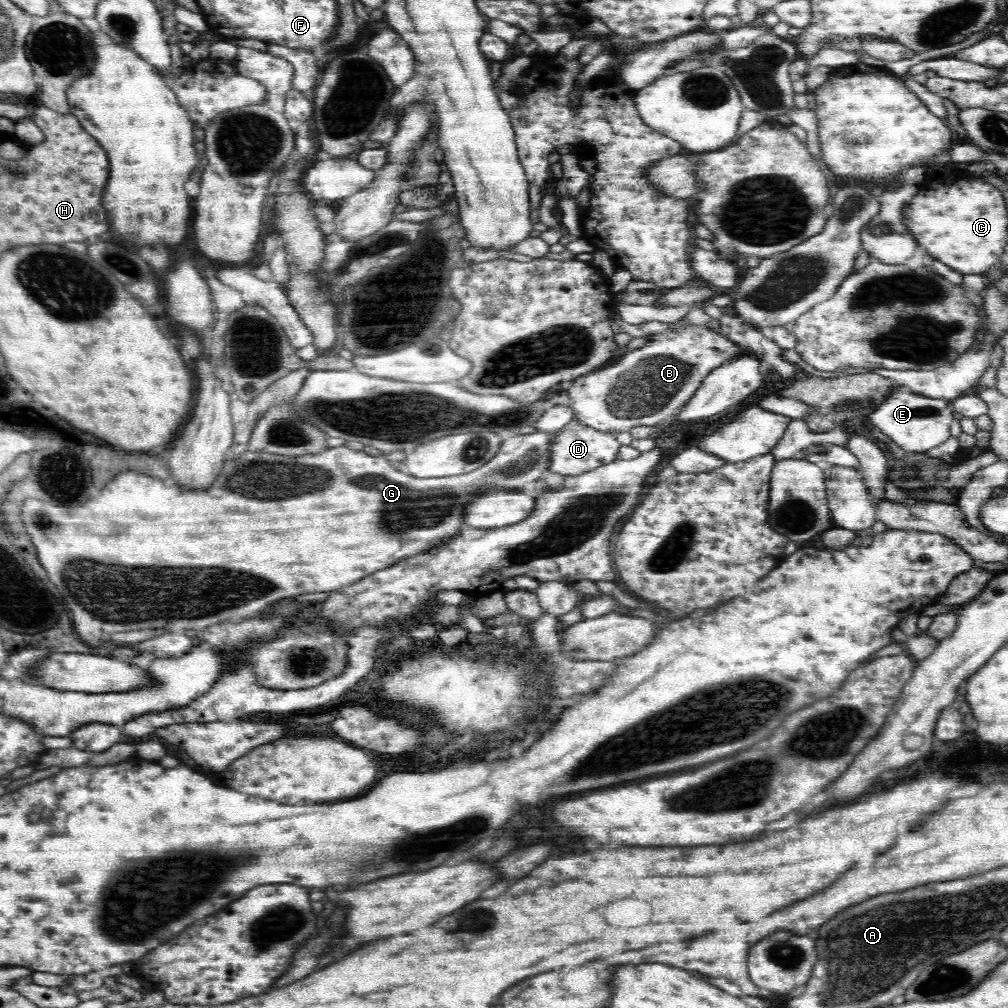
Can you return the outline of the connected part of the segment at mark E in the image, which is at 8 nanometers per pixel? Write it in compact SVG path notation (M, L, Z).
M898 386L868 416L868 429L876 428L878 433L882 432L906 452L925 453L950 438L950 425L955 417L957 415L951 406L951 401L928 398L906 387Z

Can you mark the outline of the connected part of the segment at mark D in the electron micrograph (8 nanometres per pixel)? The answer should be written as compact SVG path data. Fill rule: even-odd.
M574 416L574 420L566 424L562 430L558 431L558 434L554 436L554 440L551 441L549 465L547 466L548 472L556 472L556 474L562 474L565 476L578 476L583 472L588 472L593 468L608 464L618 458L619 449L621 448L620 442L617 440L616 434L612 432L601 432L595 430L586 424L583 424L578 417Z

